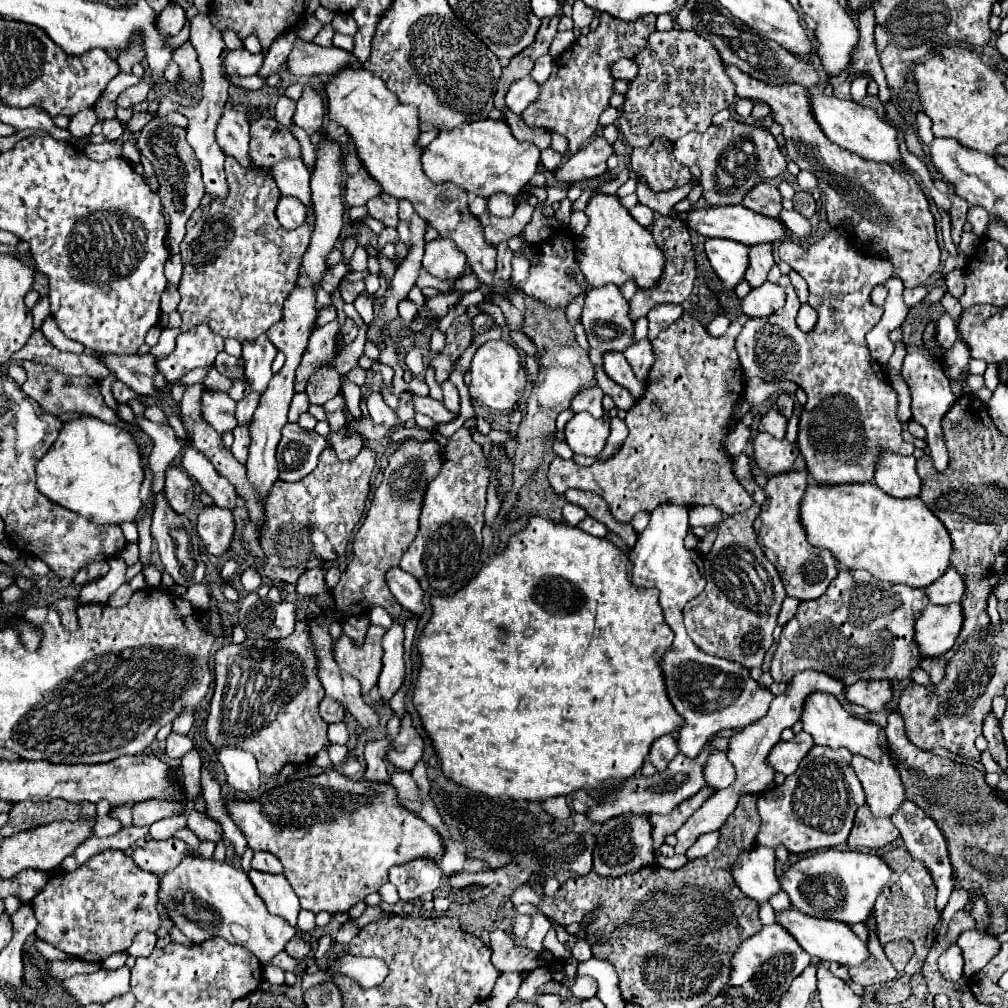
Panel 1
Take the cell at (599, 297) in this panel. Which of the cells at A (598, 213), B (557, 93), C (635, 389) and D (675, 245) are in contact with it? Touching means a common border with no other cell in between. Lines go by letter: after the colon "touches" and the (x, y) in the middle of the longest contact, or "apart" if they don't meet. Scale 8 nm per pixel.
A: touches (606, 284)
B: apart
C: touches (613, 350)
D: touches (629, 311)

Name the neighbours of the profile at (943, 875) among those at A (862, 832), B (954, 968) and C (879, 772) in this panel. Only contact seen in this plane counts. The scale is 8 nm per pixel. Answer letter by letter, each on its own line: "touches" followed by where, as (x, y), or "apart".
A: touches (894, 826)
B: apart
C: touches (896, 810)

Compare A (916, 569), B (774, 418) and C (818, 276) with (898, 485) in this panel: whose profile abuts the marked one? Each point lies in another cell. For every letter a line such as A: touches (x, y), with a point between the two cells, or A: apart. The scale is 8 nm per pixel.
A: touches (891, 494)
B: apart
C: touches (889, 450)

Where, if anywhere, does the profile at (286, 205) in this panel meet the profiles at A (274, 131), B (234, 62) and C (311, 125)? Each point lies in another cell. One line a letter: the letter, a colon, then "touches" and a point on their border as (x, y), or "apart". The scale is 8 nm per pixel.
A: apart
B: apart
C: apart

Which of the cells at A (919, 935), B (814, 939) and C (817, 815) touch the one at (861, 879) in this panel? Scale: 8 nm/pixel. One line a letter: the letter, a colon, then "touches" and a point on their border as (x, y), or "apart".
A: touches (885, 883)
B: touches (820, 917)
C: touches (822, 849)

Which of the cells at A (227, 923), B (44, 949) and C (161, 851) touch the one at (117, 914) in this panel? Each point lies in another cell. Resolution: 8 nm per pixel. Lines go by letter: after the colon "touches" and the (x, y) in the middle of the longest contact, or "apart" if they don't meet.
A: touches (158, 889)
B: touches (56, 948)
C: touches (142, 868)

